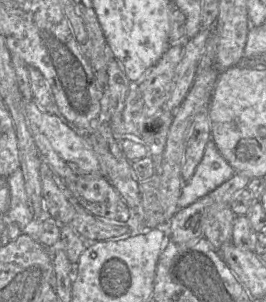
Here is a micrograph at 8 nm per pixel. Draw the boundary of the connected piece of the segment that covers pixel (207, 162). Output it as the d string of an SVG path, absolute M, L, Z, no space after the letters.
M210 138L201 162L192 178L184 182L178 200L178 207L185 208L229 180L236 171L220 154L216 144Z

